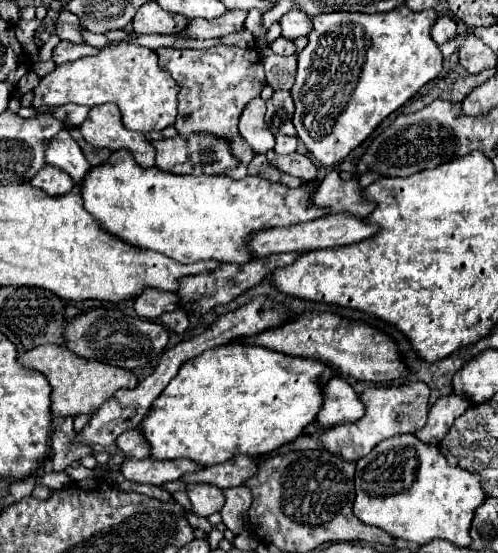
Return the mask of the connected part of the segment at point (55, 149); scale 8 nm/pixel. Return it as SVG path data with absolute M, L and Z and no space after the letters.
M67 128L51 140L47 148L47 164L65 170L75 184L81 184L81 180L85 180L87 172L91 170L91 164L87 162L79 144L71 138Z

